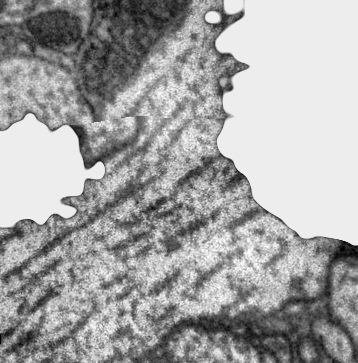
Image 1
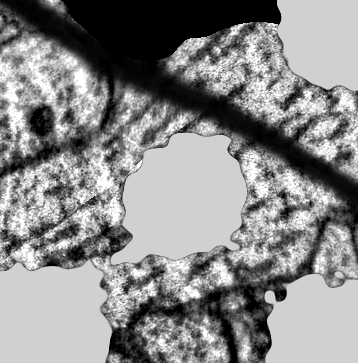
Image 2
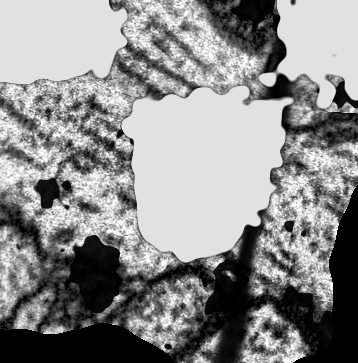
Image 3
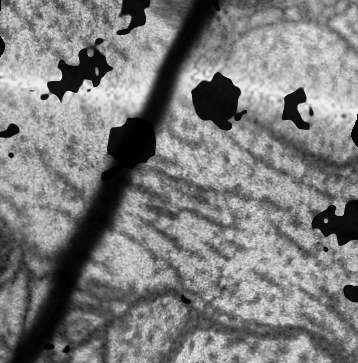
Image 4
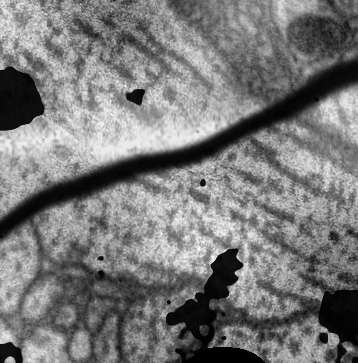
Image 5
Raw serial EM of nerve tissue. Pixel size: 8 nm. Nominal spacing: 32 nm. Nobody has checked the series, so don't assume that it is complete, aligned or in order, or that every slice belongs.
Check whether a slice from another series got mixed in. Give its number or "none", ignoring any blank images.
none

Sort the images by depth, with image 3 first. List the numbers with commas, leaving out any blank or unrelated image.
3, 4, 1, 5, 2

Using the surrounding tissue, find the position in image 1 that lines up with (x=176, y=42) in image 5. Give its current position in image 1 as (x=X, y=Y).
(x=188, y=37)

